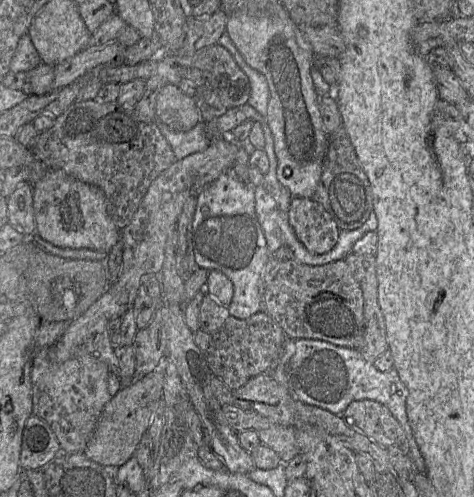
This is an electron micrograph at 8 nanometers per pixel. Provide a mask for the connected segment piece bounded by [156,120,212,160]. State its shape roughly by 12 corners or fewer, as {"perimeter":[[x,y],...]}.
{"perimeter":[[156,122],[176,160],[202,152],[212,142],[207,122],[187,132]]}

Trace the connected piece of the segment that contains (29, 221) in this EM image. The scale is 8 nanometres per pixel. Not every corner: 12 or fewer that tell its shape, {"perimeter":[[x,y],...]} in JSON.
{"perimeter":[[22,182],[6,200],[8,223],[35,234],[33,184]]}

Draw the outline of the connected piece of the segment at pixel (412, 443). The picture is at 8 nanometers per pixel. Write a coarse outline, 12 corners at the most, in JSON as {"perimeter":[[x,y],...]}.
{"perimeter":[[295,340],[295,399],[336,415],[360,399],[388,405],[416,471],[427,473],[409,420],[408,386],[359,349]]}

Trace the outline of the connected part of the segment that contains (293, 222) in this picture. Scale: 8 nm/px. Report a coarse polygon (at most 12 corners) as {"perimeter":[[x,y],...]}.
{"perimeter":[[294,197],[289,223],[311,254],[337,244],[340,229],[312,198]]}

